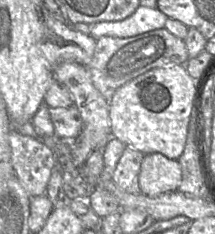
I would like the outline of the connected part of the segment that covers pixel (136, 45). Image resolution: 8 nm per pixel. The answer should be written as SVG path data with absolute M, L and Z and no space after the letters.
M162 28L129 38L100 37L96 40L94 55L87 69L93 85L109 102L118 88L146 71L164 66L185 65L188 60L184 40Z

